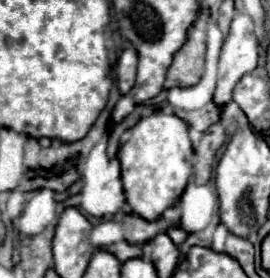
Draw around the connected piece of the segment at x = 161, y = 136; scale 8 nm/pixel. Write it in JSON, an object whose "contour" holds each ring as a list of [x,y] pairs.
{"contour":[[[152,113],[148,117],[142,117],[130,133],[130,139],[120,147],[120,165],[122,165],[122,183],[124,183],[124,193],[126,201],[132,207],[134,213],[140,217],[160,217],[164,209],[168,209],[184,191],[190,175],[192,175],[192,141],[188,137],[188,123],[182,121],[174,113]]]}

